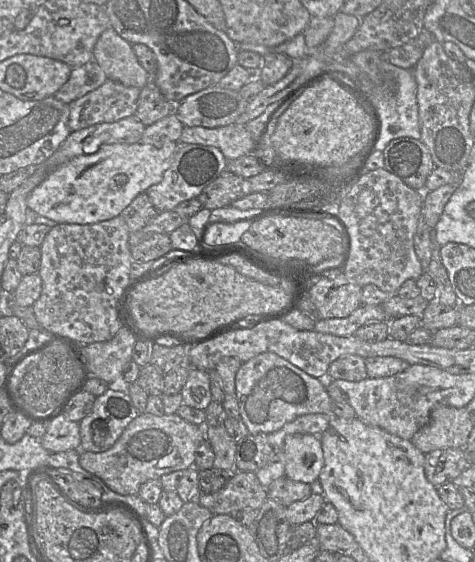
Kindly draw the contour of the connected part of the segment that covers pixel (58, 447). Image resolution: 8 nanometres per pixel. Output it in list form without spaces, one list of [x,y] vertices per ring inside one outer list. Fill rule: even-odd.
[[[60,415],[47,424],[45,435],[41,438],[42,446],[50,453],[80,449],[80,425]]]

